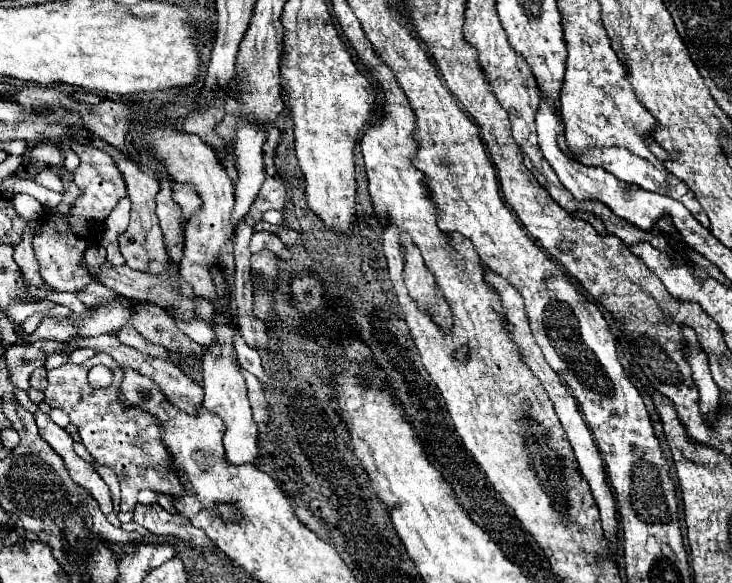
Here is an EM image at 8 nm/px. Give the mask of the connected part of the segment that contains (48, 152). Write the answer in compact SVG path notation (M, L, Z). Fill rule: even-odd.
M39 143L31 150L30 157L37 162L57 169L65 169L63 156L55 143Z

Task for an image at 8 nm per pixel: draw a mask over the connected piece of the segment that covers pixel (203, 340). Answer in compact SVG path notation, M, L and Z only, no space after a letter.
M196 321L192 325L188 325L188 337L200 345L212 345L216 341L214 329L210 329L206 323Z

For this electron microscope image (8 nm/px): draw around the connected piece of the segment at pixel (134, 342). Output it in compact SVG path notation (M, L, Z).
M126 323L126 327L122 327L120 331L114 333L118 337L120 343L140 351L142 355L150 355L150 357L156 357L156 359L164 359L164 361L170 361L176 365L176 361L170 359L170 353L164 349L164 347L158 347L158 345L152 345L150 341L146 341L130 323Z

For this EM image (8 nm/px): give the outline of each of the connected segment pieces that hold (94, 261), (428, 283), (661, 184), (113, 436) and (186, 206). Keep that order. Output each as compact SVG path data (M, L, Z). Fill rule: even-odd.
M93 245L88 248L84 257L85 262L89 265L89 267L99 267L106 262L106 250L100 245Z
M406 235L402 239L402 243L404 243L404 253L406 253L404 283L406 283L408 291L410 291L410 297L416 299L416 303L422 309L430 311L436 323L440 323L442 327L450 327L452 325L452 315L450 315L448 303L438 293L436 283L432 281L434 277L424 267L420 251L416 249L416 245L412 245L412 241Z
M608 147L608 149L588 149L584 155L580 155L580 157L576 157L580 163L584 163L584 165L596 165L596 167L602 167L602 169L606 169L608 173L612 173L612 175L616 175L618 179L622 179L622 181L626 181L626 183L636 183L636 185L640 185L640 187L644 187L646 191L656 191L656 193L660 193L660 195L668 195L668 197L672 197L672 199L676 199L676 201L680 201L704 227L710 227L710 221L708 221L708 217L706 217L706 213L702 211L702 207L700 207L700 203L698 203L698 199L696 199L696 195L688 189L688 185L684 185L678 177L674 177L672 173L666 173L666 171L660 171L660 169L656 169L652 163L648 163L646 159L640 159L640 157L636 157L636 155L632 155L630 151L626 151L626 149L620 149L620 147Z
M96 353L92 359L88 359L82 365L66 363L62 367L50 369L46 379L48 387L44 389L46 403L52 409L62 409L68 413L70 423L78 429L78 435L88 449L88 453L102 465L112 467L120 479L120 511L132 513L136 507L136 493L142 489L150 489L156 493L164 493L170 497L184 495L186 489L182 489L180 475L176 475L176 467L172 467L172 455L162 443L164 427L160 427L160 421L156 415L148 415L140 411L140 407L124 407L120 403L120 379L124 377L124 371L112 363L112 357L106 353ZM92 365L106 365L114 373L114 381L106 389L94 389L88 383L88 371Z
M172 183L172 187L174 187L174 201L182 207L182 217L190 219L190 215L200 207L200 199L196 191L190 185L182 185L182 183Z

